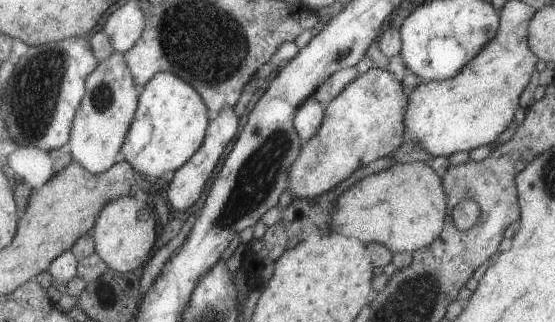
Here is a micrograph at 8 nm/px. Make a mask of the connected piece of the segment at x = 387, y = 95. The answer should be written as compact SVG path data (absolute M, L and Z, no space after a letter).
M369 68L365 73L349 83L347 87L329 103L324 105L323 120L315 135L299 147L299 155L293 159L287 171L287 190L292 197L311 199L331 190L339 181L347 179L355 169L368 165L377 159L388 157L395 149L405 144L403 137L403 113L407 107L407 96L399 81L384 69Z

